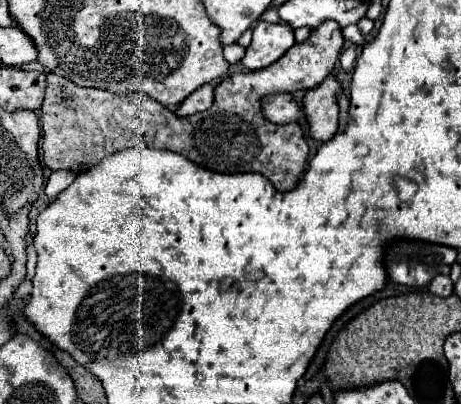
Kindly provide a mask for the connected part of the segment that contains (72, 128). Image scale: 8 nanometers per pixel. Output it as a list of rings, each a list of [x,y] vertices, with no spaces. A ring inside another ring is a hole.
[[[327,19],[319,27],[315,27],[307,41],[295,43],[277,63],[273,63],[267,69],[261,71],[249,71],[249,73],[233,73],[231,77],[223,79],[223,87],[217,85],[219,95],[215,95],[213,107],[195,113],[191,117],[177,117],[173,111],[163,107],[161,103],[149,99],[143,93],[135,95],[115,95],[101,89],[83,89],[67,79],[61,79],[59,75],[49,73],[47,77],[47,89],[45,89],[45,103],[41,107],[41,125],[43,125],[43,163],[51,169],[69,169],[75,173],[87,171],[101,163],[105,157],[127,149],[135,145],[147,145],[153,149],[169,149],[175,153],[185,155],[189,161],[197,163],[199,167],[205,167],[209,171],[217,173],[261,173],[265,175],[275,189],[289,191],[297,185],[299,175],[303,173],[303,165],[309,155],[307,139],[303,135],[303,129],[299,125],[273,125],[261,115],[261,99],[269,93],[285,93],[285,91],[299,91],[299,89],[311,89],[317,87],[333,69],[339,59],[339,53],[343,49],[343,35],[341,27]]]

